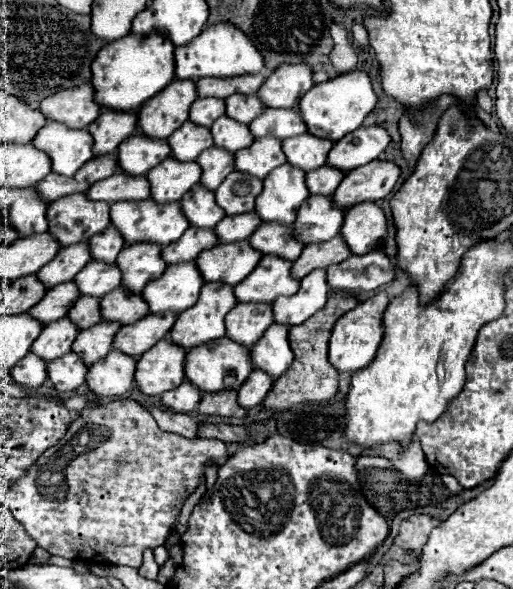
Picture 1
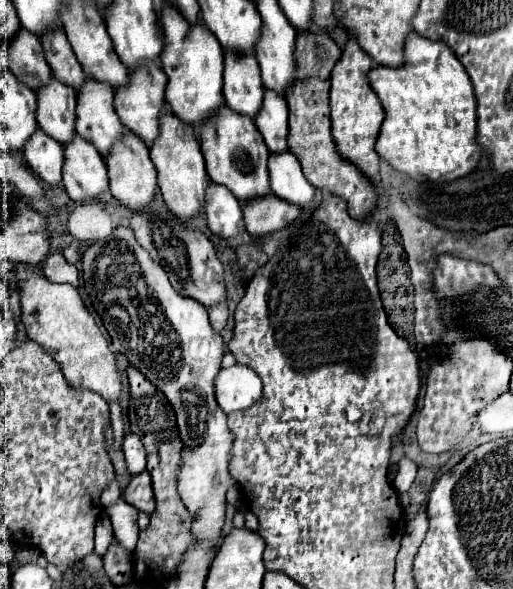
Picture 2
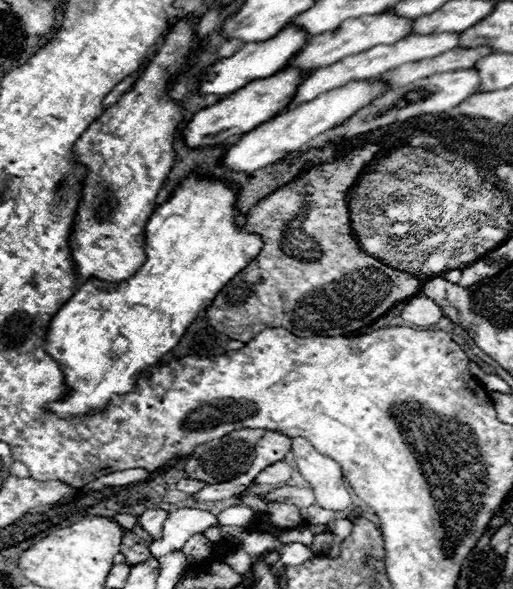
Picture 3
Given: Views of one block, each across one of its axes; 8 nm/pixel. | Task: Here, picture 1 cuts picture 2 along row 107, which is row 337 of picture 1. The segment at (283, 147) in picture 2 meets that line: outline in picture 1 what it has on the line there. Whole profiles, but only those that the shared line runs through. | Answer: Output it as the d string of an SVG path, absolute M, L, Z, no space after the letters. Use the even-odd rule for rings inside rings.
M270 326L264 332L264 338L256 342L250 350L252 368L262 370L274 380L280 378L294 360L294 354L288 346L288 326Z

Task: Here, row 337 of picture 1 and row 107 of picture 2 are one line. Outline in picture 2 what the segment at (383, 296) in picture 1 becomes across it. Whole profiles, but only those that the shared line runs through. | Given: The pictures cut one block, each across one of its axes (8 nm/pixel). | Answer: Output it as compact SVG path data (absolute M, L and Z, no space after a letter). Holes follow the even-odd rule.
M350 36L340 62L332 70L332 90L330 90L330 106L332 106L332 136L338 146L338 152L352 160L372 182L380 184L378 176L378 154L374 150L380 126L384 122L384 110L370 88L368 72L372 70L372 58L360 48L356 36Z

